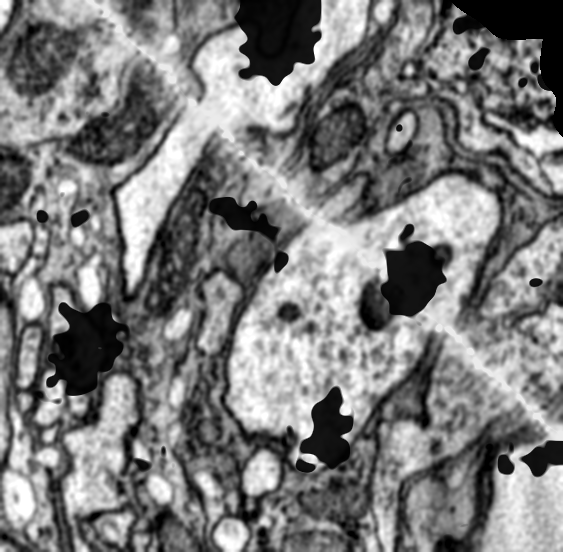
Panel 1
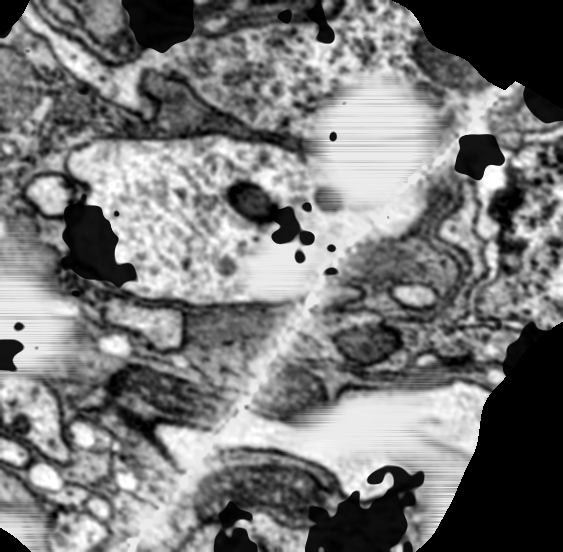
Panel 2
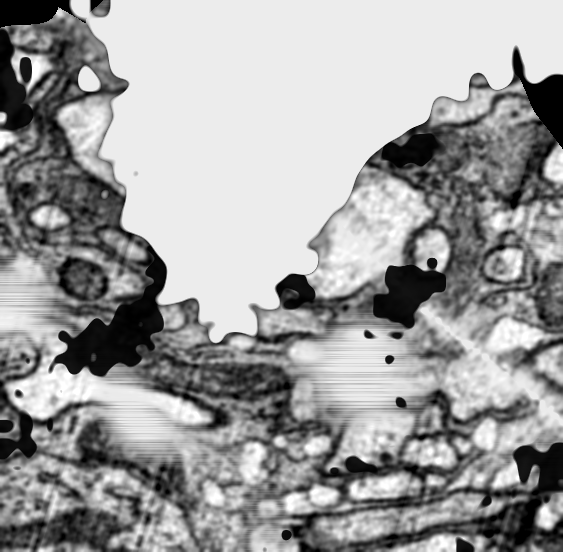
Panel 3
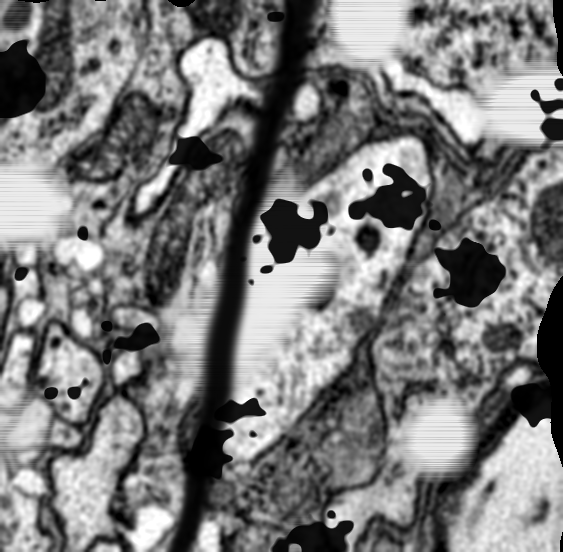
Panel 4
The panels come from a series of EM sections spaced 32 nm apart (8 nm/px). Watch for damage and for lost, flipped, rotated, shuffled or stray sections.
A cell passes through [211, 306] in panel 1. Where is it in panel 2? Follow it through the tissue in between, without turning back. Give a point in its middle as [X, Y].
[163, 328]

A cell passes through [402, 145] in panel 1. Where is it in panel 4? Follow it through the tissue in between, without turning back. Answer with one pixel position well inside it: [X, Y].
[306, 102]

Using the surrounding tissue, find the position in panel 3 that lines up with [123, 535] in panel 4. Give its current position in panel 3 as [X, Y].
[528, 349]

